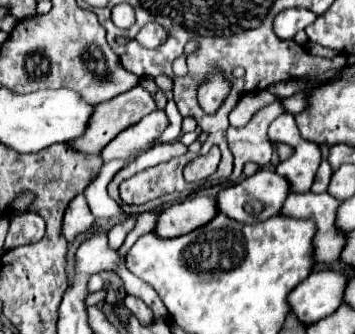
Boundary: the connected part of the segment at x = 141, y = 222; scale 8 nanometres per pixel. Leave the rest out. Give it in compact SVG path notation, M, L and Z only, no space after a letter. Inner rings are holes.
M153 210L153 212L139 214L135 228L133 228L133 230L127 234L127 238L125 238L123 246L119 248L119 254L121 254L121 258L125 258L127 250L129 250L129 248L135 244L135 240L137 240L139 236L143 236L143 234L147 234L147 232L151 232L151 230L153 230L153 224L157 222L157 212L159 212L159 210Z

